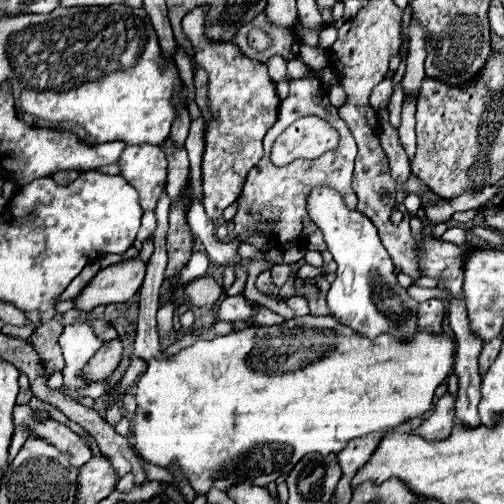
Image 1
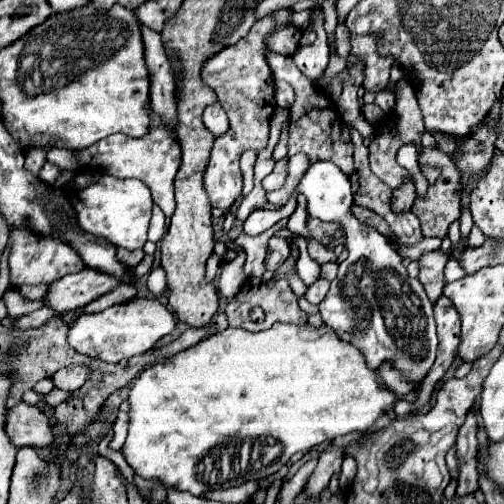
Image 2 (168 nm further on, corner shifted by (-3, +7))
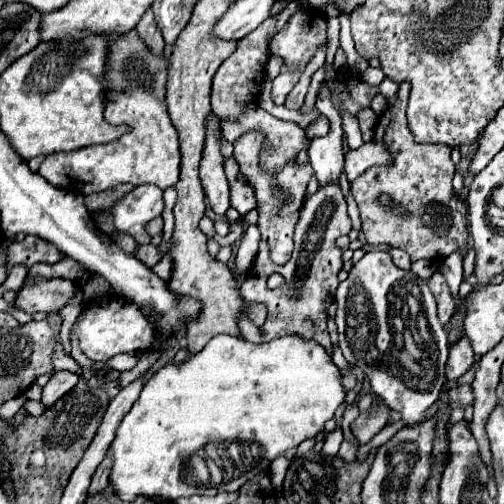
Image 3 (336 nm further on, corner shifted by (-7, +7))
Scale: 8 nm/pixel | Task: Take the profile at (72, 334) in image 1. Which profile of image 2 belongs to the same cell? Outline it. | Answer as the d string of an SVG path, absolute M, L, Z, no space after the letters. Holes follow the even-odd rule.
M135 299L121 305L113 305L105 311L87 315L83 313L69 329L69 341L71 347L83 355L91 358L99 358L108 363L119 363L123 359L129 359L133 355L141 355L153 345L169 335L175 329L177 321L173 313L167 311L165 305L161 305L157 299Z

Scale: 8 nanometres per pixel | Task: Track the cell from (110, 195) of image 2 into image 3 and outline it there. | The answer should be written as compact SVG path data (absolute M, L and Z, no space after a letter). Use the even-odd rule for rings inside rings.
M139 185L107 211L119 233L131 235L139 245L151 243L145 225L163 213L163 191L157 185Z

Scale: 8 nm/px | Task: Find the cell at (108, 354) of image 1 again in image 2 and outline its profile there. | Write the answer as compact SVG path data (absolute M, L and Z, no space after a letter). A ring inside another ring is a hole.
M75 365L75 367L65 367L65 369L59 369L51 379L53 379L53 385L55 389L63 389L63 391L75 391L83 385L83 381L87 379L89 371Z

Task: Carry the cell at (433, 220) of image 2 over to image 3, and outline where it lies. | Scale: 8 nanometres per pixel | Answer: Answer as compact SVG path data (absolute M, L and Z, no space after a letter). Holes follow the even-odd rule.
M401 83L395 99L387 107L387 111L379 117L377 123L377 135L379 141L387 147L391 153L389 165L375 165L367 169L363 175L359 175L351 183L351 193L357 201L361 221L363 221L363 233L367 237L369 245L389 245L403 249L411 255L413 261L417 259L443 259L455 249L461 249L465 255L467 247L467 209L463 201L453 191L453 175L455 165L451 163L451 147L449 145L421 145L415 143L411 137L411 131L407 127L407 101L409 101L409 83ZM381 193L389 193L389 197L405 207L411 215L411 219L403 219L399 215L391 215L389 209L381 207L377 203L377 197Z

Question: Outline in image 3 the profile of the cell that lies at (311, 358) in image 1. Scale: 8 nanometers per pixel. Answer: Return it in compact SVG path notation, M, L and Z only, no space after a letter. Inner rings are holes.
M215 335L205 349L191 355L183 363L167 363L157 373L153 373L141 389L139 399L131 411L123 417L115 439L109 447L113 453L113 469L109 481L121 501L133 501L137 495L145 497L165 497L179 499L191 495L215 495L221 491L237 491L251 475L261 473L277 455L295 449L305 439L317 439L325 423L335 419L335 411L345 405L347 389L343 387L343 373L333 363L331 353L323 349L317 341L303 341L299 335L283 335L269 343L251 343L245 337ZM209 443L215 445L215 463L223 471L223 481L219 485L201 487L183 477L183 467L197 451L205 449ZM233 443L259 443L263 461L255 467L237 465L231 455Z

